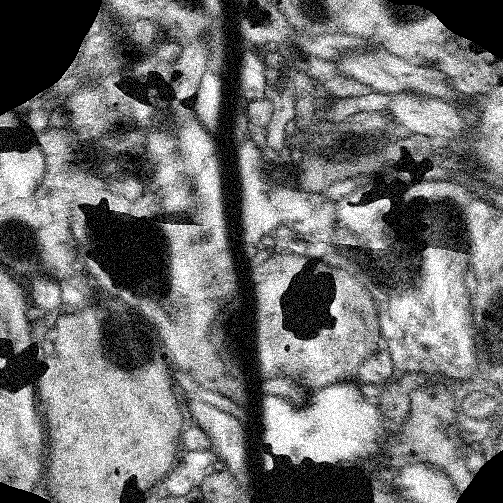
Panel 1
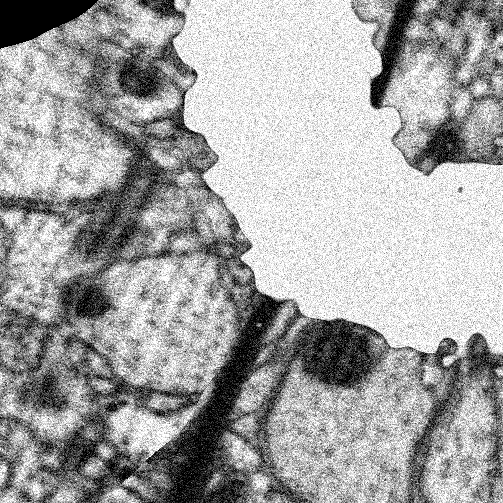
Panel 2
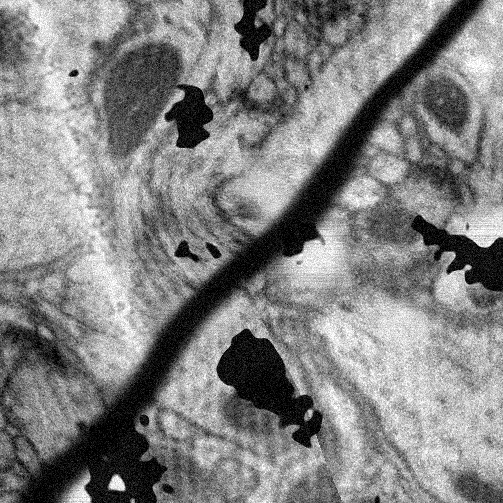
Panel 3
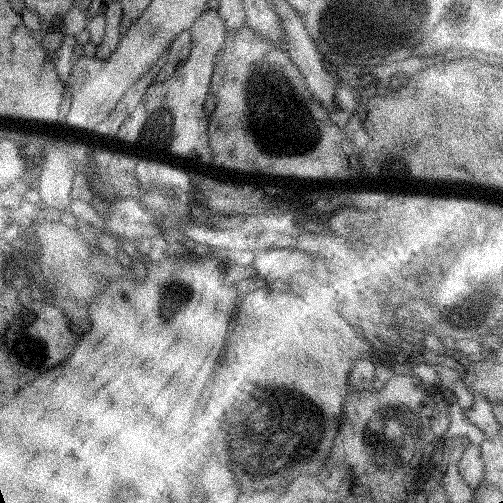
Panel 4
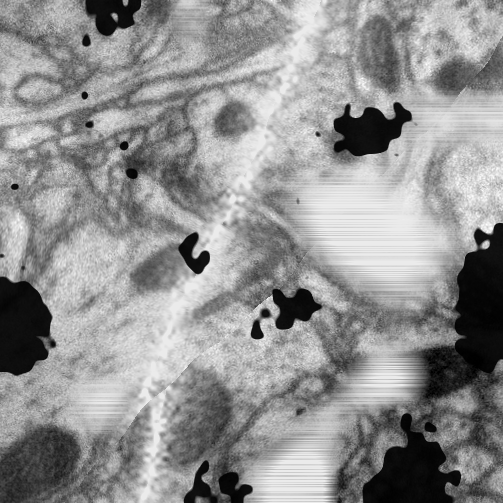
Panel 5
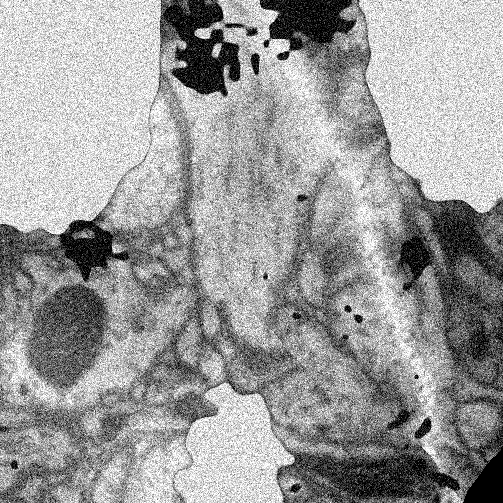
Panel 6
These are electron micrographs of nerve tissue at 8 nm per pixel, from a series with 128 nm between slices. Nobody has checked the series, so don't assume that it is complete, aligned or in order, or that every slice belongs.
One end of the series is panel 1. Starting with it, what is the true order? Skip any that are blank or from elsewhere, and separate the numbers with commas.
1, 2, 3, 4, 5, 6

